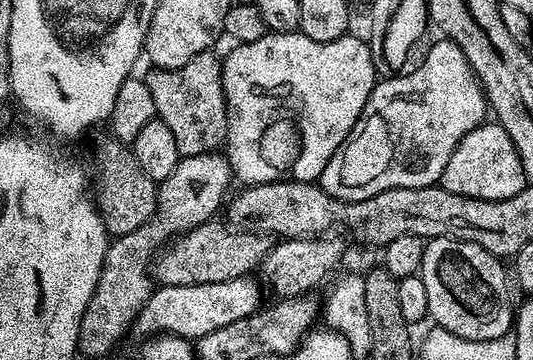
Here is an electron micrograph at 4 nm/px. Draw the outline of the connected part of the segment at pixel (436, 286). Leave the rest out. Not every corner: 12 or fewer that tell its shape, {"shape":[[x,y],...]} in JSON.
{"shape":[[428,239],[428,316],[462,339],[513,327],[509,275],[481,245]]}

